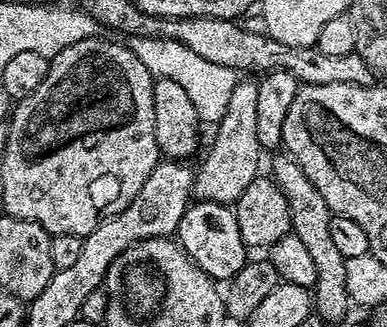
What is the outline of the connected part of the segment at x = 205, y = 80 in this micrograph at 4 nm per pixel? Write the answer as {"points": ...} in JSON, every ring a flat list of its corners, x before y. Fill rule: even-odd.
{"points":[[133,36,128,39,129,48,132,49,136,57,146,66,147,70,152,73,155,78,169,78,173,82,179,82,179,86,190,95,191,102,195,105,195,112,199,114,202,123,213,126,221,120,223,114,226,113,228,99,234,86,237,84,239,76,233,68,219,66,218,63,208,62,199,54,195,54,193,50,183,46,182,43,175,42,174,39,163,39,158,36]]}

